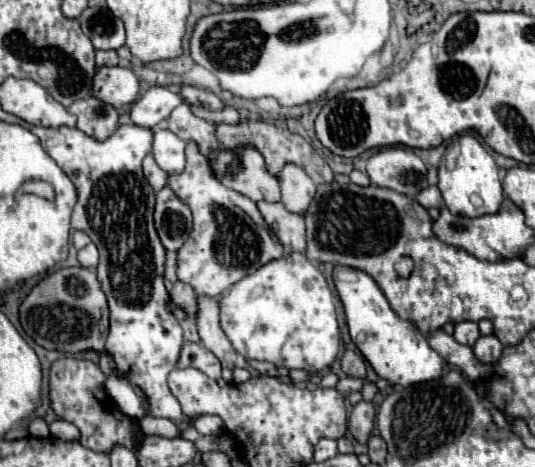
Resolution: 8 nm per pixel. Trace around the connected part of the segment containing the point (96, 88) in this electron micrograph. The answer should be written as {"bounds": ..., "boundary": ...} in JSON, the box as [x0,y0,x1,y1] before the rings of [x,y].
{"bounds":[91,67,139,109],"boundary":[[[99,67],[91,95],[115,109],[131,105],[139,95],[139,79],[127,67]]]}

